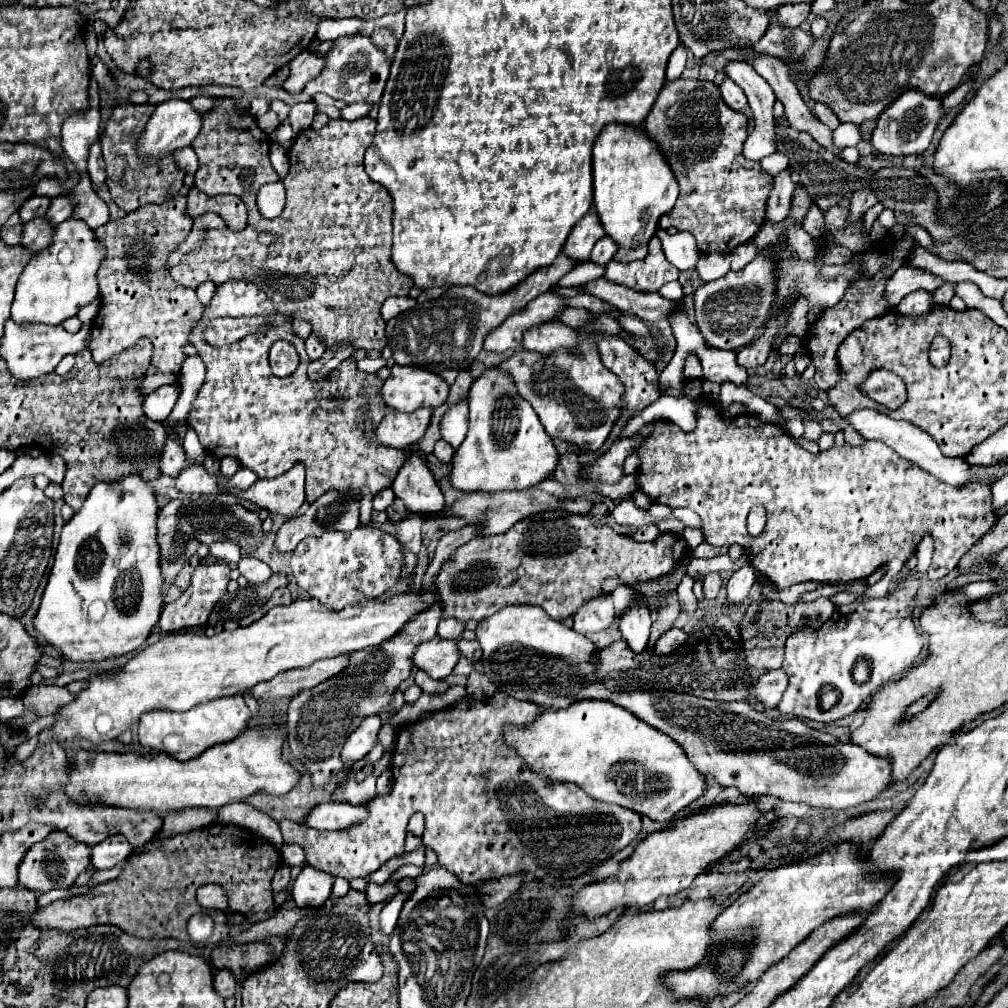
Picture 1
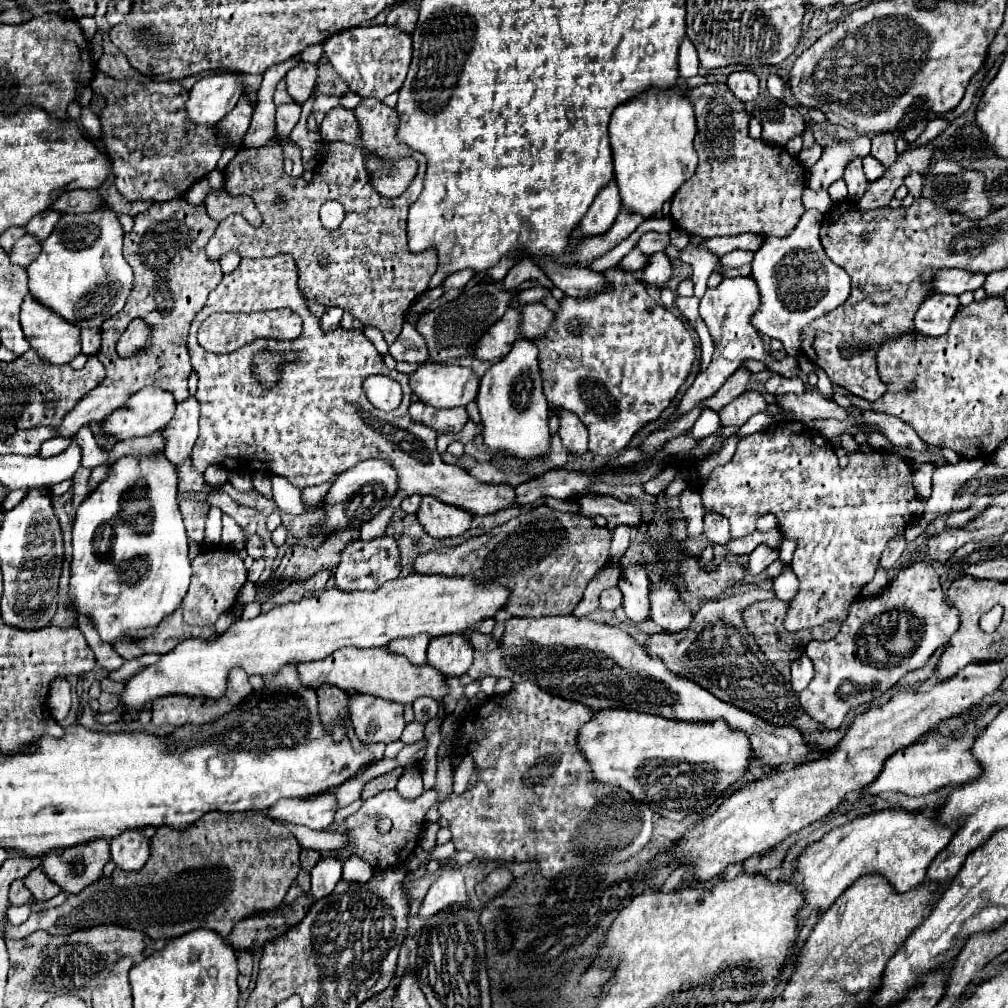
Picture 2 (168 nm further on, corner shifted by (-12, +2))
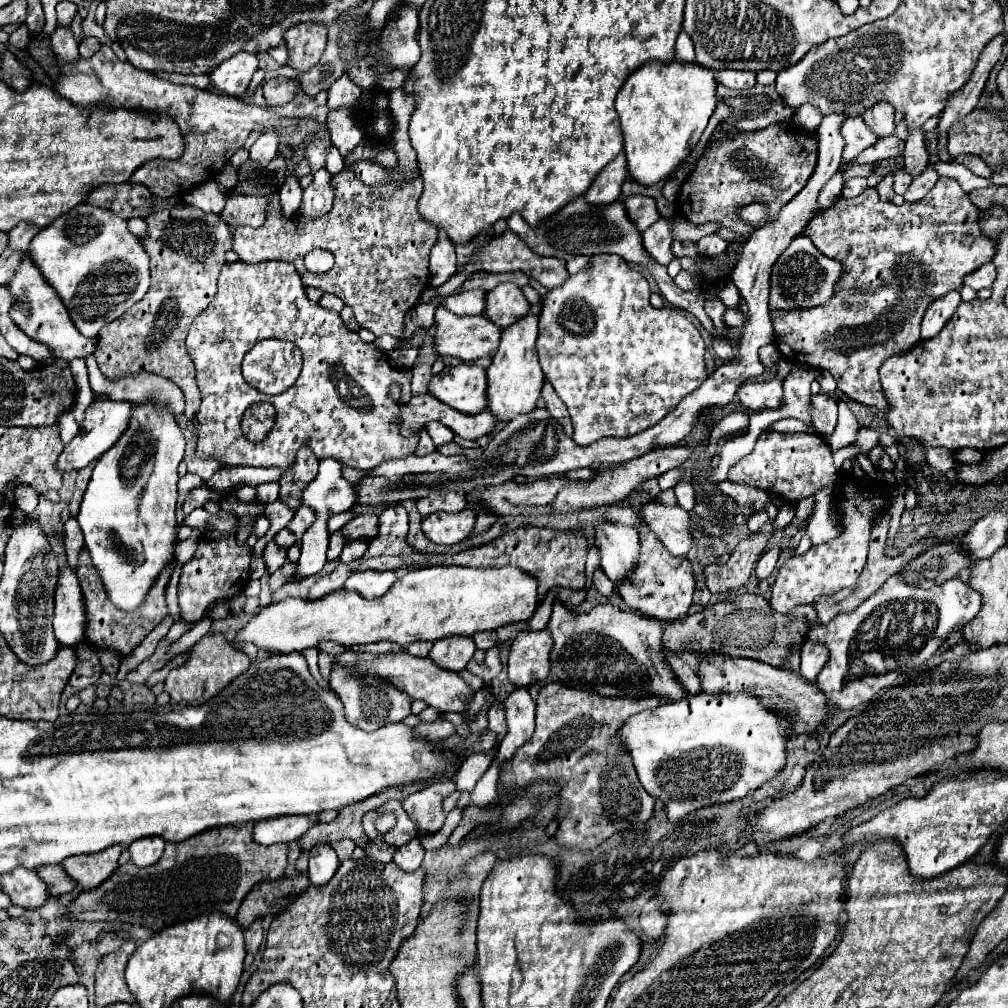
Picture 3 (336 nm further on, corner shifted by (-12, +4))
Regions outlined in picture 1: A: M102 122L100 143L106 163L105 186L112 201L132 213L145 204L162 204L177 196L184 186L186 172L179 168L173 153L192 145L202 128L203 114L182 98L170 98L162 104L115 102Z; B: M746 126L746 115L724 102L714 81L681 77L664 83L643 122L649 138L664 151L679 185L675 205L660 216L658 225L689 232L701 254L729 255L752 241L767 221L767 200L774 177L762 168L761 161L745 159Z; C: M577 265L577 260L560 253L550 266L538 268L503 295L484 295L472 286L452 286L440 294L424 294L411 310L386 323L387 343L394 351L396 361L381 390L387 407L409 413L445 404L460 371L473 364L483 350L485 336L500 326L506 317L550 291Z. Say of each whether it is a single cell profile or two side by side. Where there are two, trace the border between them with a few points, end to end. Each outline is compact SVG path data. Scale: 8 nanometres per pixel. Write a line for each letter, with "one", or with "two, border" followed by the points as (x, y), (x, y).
A: two, border (157, 104), (139, 137), (138, 153), (145, 158), (172, 154)
B: one
C: two, border (396, 364), (415, 365), (430, 369), (450, 385)

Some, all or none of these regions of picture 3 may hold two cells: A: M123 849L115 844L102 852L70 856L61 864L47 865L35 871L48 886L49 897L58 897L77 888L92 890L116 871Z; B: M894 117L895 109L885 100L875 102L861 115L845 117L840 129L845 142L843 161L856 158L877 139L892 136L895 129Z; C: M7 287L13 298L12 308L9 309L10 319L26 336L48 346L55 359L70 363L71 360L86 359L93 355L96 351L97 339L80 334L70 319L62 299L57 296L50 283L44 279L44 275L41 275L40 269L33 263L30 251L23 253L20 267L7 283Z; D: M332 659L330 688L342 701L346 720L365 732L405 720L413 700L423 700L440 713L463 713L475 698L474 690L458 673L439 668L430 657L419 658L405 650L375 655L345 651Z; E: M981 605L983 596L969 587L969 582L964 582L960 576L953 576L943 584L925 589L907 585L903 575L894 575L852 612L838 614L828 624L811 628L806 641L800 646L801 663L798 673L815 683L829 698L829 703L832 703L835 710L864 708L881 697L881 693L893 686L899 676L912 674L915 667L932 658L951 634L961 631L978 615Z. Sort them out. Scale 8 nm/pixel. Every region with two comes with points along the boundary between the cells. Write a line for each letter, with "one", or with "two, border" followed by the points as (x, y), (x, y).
A: two, border (60, 865), (76, 882), (78, 887)
B: two, border (861, 114), (863, 121), (877, 138)
C: one
D: two, border (333, 661), (358, 674), (373, 671), (413, 699)
E: two, border (807, 639), (822, 643), (828, 650), (828, 658), (817, 673), (815, 682)

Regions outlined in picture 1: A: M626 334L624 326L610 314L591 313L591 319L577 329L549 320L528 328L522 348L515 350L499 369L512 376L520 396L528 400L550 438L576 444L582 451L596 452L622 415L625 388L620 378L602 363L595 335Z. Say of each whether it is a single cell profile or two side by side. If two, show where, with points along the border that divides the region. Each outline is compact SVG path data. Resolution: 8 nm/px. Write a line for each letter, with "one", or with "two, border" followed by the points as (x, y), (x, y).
A: two, border (577, 329), (577, 344), (574, 348), (562, 347), (547, 354), (522, 348)

